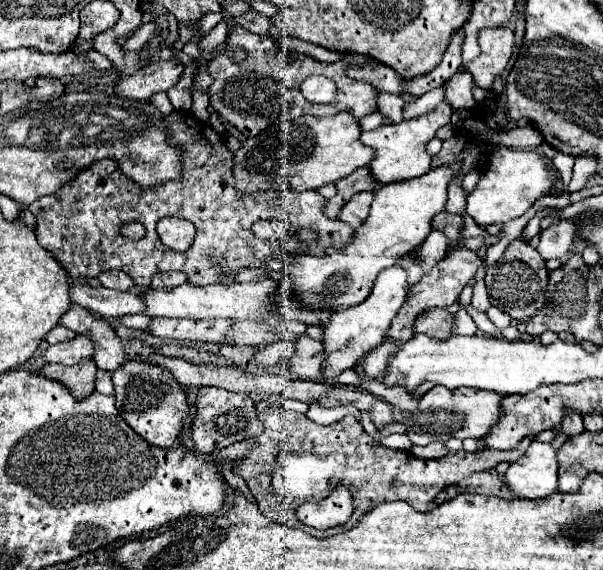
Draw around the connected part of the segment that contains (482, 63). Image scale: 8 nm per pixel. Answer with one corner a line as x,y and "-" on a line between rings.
482,28
478,34
480,56
464,64
464,70
472,74
478,88
490,90
496,76
500,76
512,56
514,32
510,28

